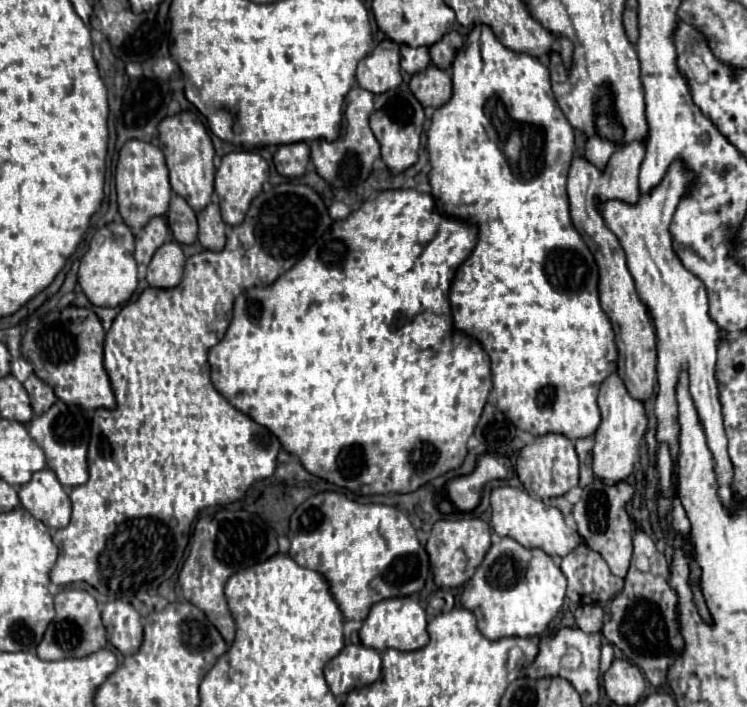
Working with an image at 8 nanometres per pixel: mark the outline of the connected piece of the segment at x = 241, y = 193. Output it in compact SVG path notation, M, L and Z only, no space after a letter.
M254 150L230 152L222 158L220 168L216 170L214 179L214 191L220 198L220 212L222 220L230 226L236 226L242 222L250 202L260 194L262 184L268 178L268 164L262 156Z

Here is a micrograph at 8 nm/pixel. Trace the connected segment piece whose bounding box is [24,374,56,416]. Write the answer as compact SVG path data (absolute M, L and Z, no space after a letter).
M30 374L24 382L24 388L30 396L30 404L32 404L32 410L34 410L34 416L38 414L44 414L54 402L56 402L56 396L54 396L54 390L50 386L46 386L38 376Z

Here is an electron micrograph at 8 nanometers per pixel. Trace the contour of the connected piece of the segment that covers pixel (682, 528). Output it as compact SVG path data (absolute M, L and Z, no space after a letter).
M674 500L674 510L672 510L672 520L670 520L670 524L672 524L672 528L678 530L682 536L686 536L686 534L690 532L690 522L688 522L688 518L686 518L686 514L684 514L684 508L682 508L682 504L680 504L678 500Z

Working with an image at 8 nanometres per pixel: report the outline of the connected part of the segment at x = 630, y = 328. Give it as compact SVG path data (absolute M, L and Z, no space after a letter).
M646 138L636 140L630 144L622 144L616 154L610 156L608 164L598 170L592 162L588 162L584 156L574 156L570 164L568 174L568 200L570 200L570 216L572 224L594 254L594 260L598 264L598 292L600 292L600 304L602 310L608 314L614 334L616 334L616 348L618 348L618 374L626 382L630 394L638 400L648 400L654 390L656 382L656 362L658 362L658 338L656 330L650 318L650 312L646 304L640 300L634 278L628 272L626 266L626 254L618 242L618 238L608 230L598 204L608 200L622 200L626 204L636 204L640 200L638 190L638 170L640 162L646 152Z

